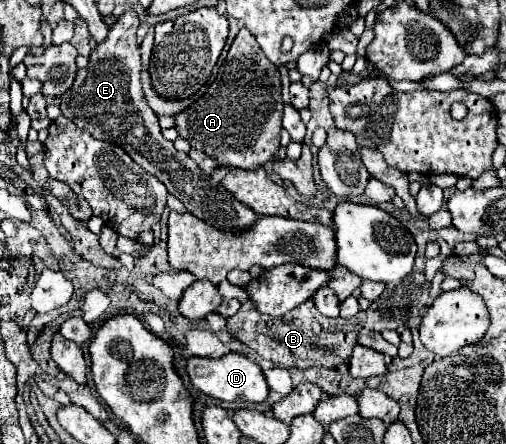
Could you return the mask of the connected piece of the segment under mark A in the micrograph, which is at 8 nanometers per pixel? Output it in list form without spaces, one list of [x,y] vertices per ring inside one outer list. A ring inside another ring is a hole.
[[[240,28],[208,92],[174,116],[176,130],[192,148],[212,156],[220,166],[256,170],[272,160],[280,148],[284,108],[280,90],[278,68],[264,56],[252,32]]]

